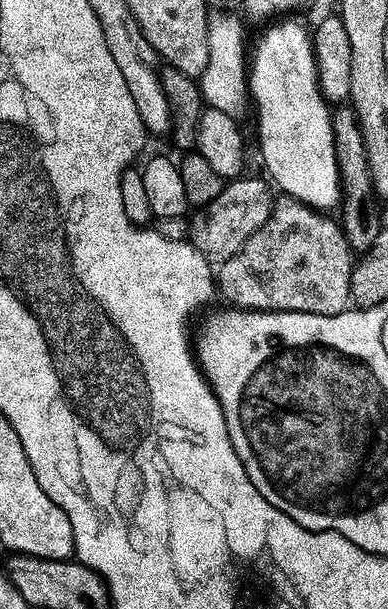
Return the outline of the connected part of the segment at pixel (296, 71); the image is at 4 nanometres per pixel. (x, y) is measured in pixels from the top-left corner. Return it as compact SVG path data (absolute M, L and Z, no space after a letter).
M290 16L285 20L275 21L273 24L267 25L266 30L262 34L262 39L258 42L258 51L253 51L252 61L248 66L248 85L249 97L258 105L258 138L262 141L262 158L266 161L266 170L271 174L273 185L277 187L287 198L294 198L298 202L302 202L305 206L310 206L313 210L319 212L334 212L341 207L342 204L342 174L338 170L338 161L336 160L336 140L334 139L334 115L332 113L331 103L323 94L322 87L319 85L319 67L318 58L314 53L314 40L312 30L304 23L297 22L297 17Z

